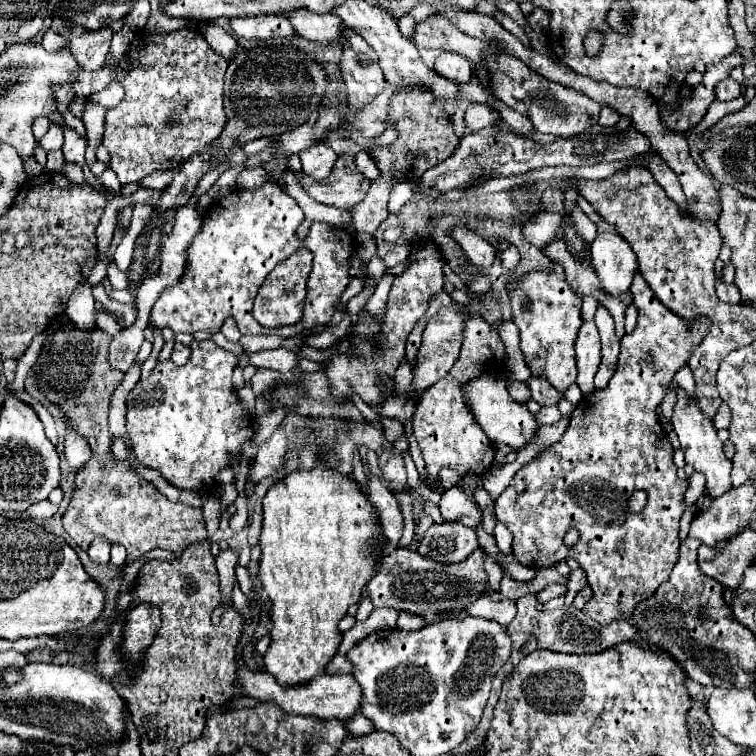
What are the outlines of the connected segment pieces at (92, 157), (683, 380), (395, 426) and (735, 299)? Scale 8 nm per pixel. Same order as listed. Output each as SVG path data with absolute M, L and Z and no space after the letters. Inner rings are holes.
M90 105L86 111L84 111L84 125L86 125L86 131L88 131L88 147L86 147L86 163L92 165L96 161L96 149L100 145L100 139L102 139L102 133L104 133L104 115L106 115L106 109L100 107L100 105Z
M682 367L676 375L674 375L674 381L684 387L684 391L688 391L688 395L692 395L694 399L694 391L696 391L696 383L694 383L694 375L690 371L690 367Z
M384 417L382 419L384 427L386 427L386 439L392 443L396 441L402 433L404 433L404 425L398 421L398 419L390 419L390 417Z
M718 258L715 261L715 276L716 276L716 287L720 291L720 301L724 303L742 303L740 299L740 291L738 287L732 283L732 285L726 285L721 278L721 270L723 267L723 262Z

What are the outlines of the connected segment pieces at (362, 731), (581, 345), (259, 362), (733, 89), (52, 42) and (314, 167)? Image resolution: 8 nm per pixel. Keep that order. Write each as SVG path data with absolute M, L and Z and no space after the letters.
M356 713L352 719L346 719L346 721L344 721L344 725L348 727L350 735L356 735L356 737L360 737L360 735L366 735L366 733L372 733L372 731L374 731L372 723L370 723L366 717L362 717L360 713Z
M584 321L576 339L576 363L578 363L578 385L582 395L594 391L594 375L600 365L600 335L594 321Z
M284 347L274 351L256 351L244 353L248 355L248 363L254 367L268 367L272 371L292 371L296 367L296 355Z
M728 77L716 85L714 95L716 95L716 101L732 101L740 97L740 85Z
M51 29L44 32L42 46L46 51L53 53L56 49L64 47L64 45L66 45L66 39L62 35L58 35L57 32Z
M312 145L308 151L300 151L302 171L308 173L312 179L326 179L336 163L338 155L326 145Z

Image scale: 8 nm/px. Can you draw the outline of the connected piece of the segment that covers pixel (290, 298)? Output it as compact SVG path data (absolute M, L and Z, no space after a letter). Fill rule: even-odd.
M300 249L286 261L276 265L276 269L266 277L254 300L254 319L258 323L266 327L278 327L278 325L292 325L298 319L302 319L310 263L312 263L312 253L308 249Z

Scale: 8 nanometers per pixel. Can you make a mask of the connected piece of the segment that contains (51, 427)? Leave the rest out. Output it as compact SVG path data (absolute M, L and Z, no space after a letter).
M11 391L11 393L14 396L18 397L18 399L20 399L21 401L28 403L36 411L39 419L44 425L45 434L49 439L58 439L54 419L43 404L38 402L28 393L15 391Z

